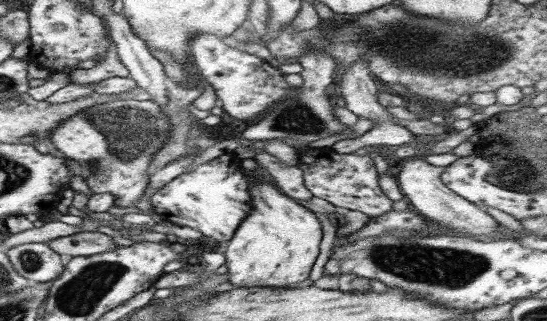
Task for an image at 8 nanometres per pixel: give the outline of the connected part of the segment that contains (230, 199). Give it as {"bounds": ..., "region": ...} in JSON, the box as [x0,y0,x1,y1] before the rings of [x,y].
{"bounds":[149,151,252,243],"region":[[[228,151],[188,172],[182,172],[149,198],[151,211],[173,225],[190,227],[218,243],[228,242],[242,219],[250,213],[252,205],[240,162],[234,151]]]}

